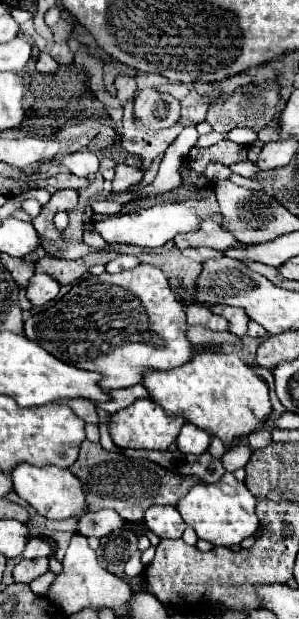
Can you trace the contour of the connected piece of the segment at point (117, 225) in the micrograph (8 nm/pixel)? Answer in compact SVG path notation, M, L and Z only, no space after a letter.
M161 202L151 208L143 208L131 214L123 216L109 216L101 222L85 222L85 230L99 232L107 242L119 242L119 244L137 244L137 246L163 246L169 240L173 240L177 234L195 232L199 228L199 216L197 208L191 208L183 202Z

